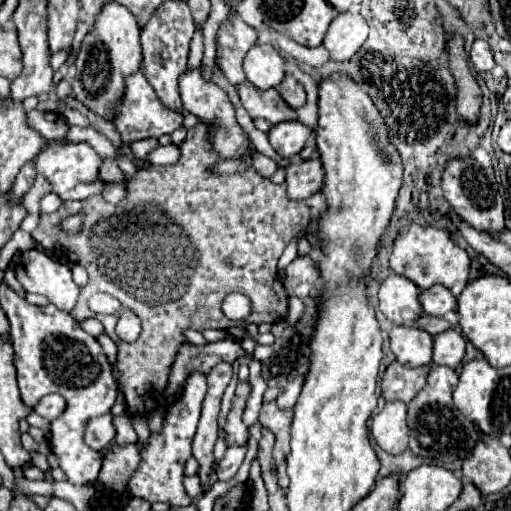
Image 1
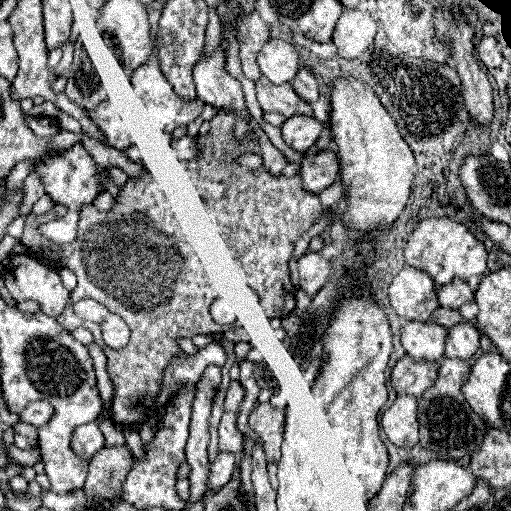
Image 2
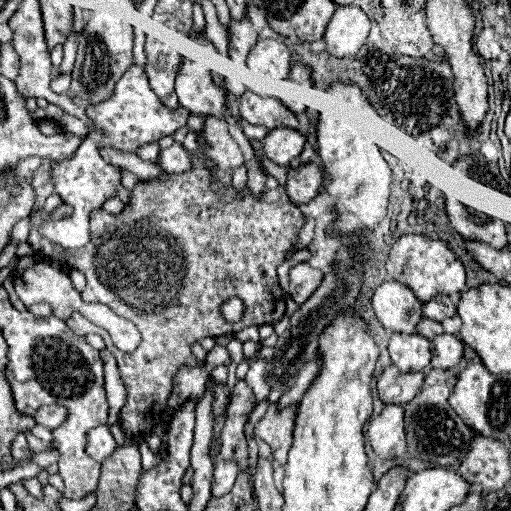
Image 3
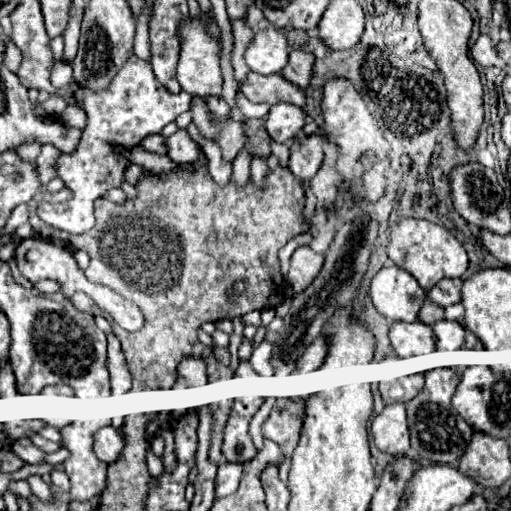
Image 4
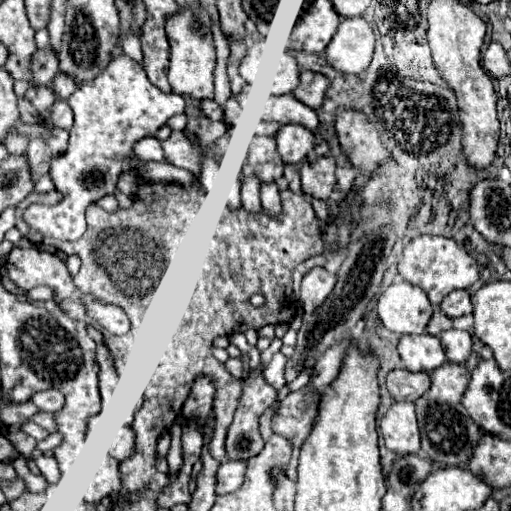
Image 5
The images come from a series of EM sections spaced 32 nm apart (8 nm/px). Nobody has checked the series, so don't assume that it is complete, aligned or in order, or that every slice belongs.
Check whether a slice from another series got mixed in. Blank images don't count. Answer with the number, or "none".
none

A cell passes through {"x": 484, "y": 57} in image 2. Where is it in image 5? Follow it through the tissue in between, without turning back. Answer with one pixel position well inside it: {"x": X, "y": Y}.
{"x": 496, "y": 60}

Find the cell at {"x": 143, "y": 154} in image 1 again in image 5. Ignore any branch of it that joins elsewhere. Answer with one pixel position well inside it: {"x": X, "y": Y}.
{"x": 149, "y": 149}

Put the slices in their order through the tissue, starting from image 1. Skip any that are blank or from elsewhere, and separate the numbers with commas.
1, 2, 3, 4, 5

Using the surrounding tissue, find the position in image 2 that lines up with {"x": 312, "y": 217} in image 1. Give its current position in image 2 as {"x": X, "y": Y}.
{"x": 326, "y": 211}

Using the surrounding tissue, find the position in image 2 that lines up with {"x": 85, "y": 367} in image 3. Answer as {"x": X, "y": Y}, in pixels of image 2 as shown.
{"x": 75, "y": 364}

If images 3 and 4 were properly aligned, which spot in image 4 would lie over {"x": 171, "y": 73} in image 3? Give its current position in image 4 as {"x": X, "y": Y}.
{"x": 173, "y": 61}

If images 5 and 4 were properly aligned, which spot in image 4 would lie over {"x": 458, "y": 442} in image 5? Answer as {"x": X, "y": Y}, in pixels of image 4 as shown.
{"x": 447, "y": 440}

